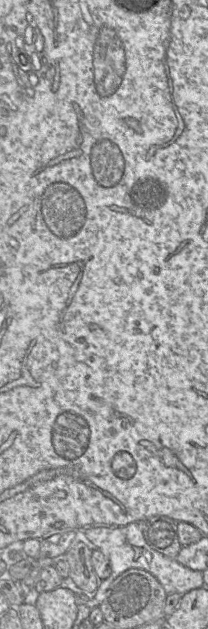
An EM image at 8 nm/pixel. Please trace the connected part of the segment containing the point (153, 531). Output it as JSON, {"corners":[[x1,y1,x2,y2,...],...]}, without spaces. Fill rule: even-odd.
{"corners":[[155,516,141,522,146,542,157,552,176,558,182,547,177,532,178,522,166,516]]}

